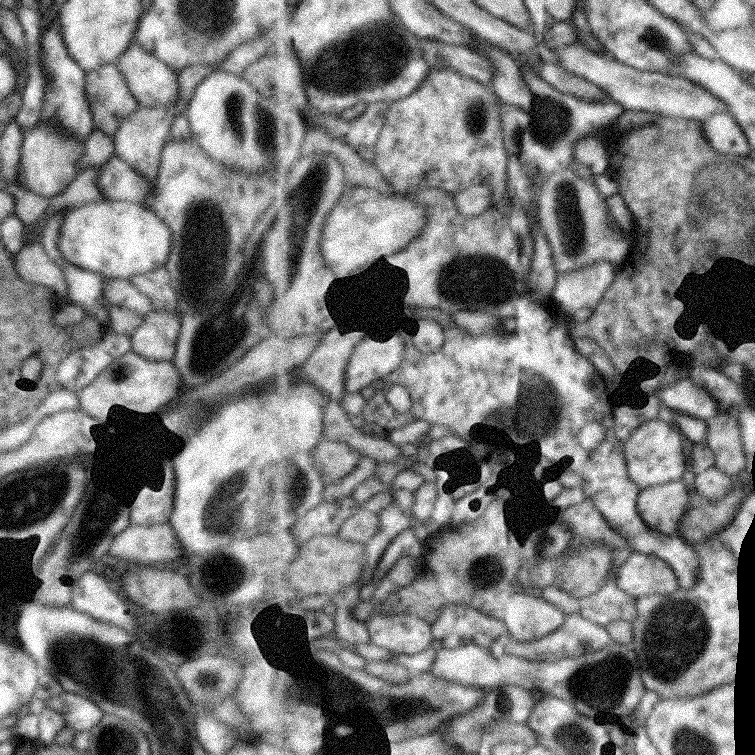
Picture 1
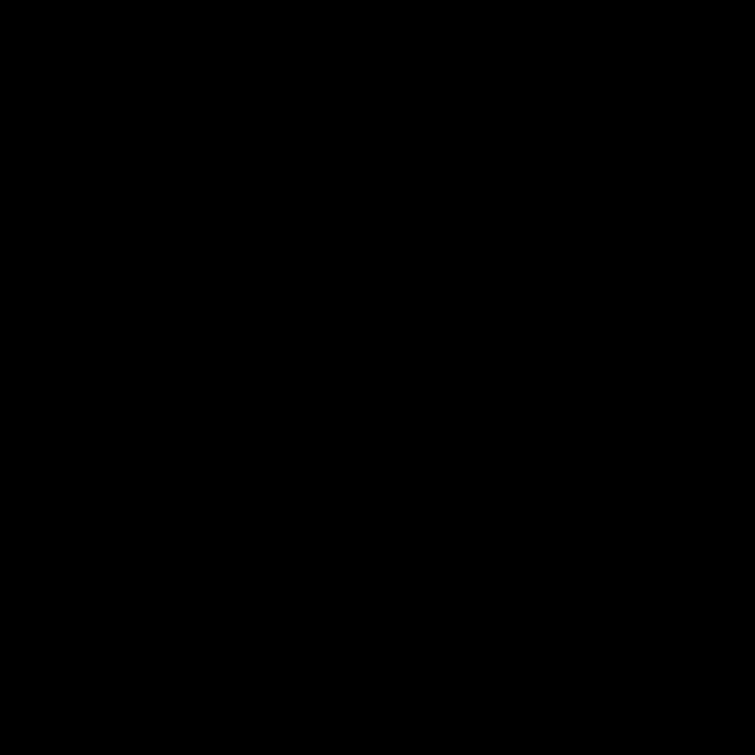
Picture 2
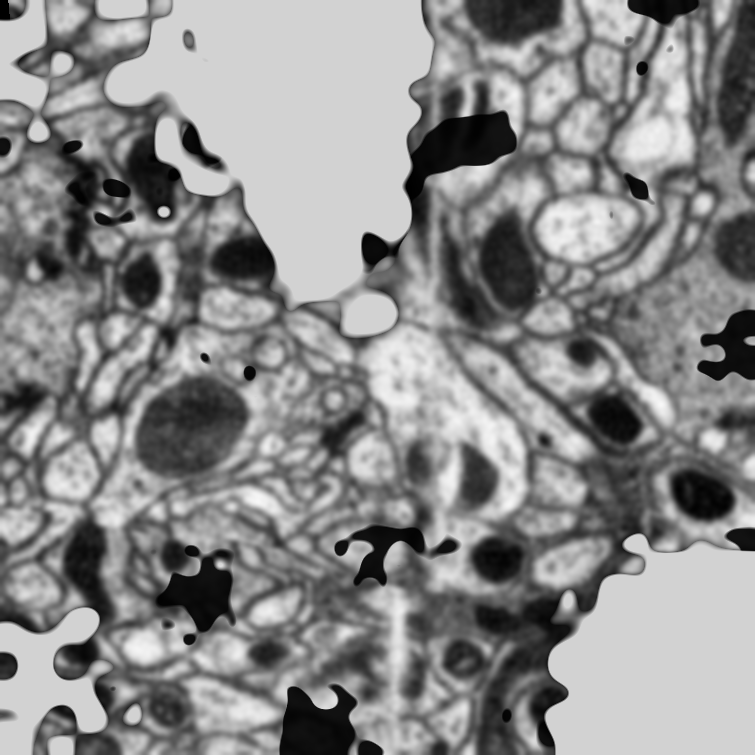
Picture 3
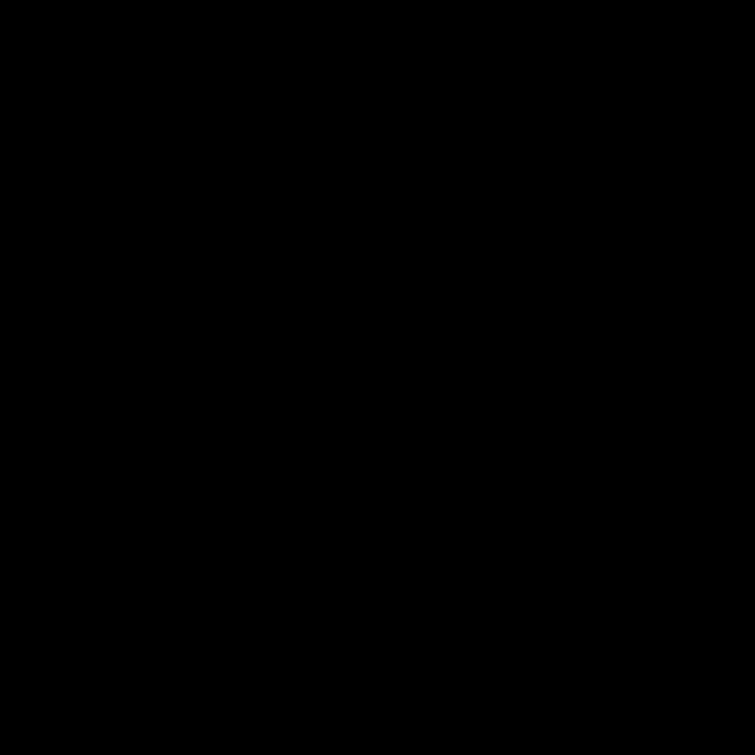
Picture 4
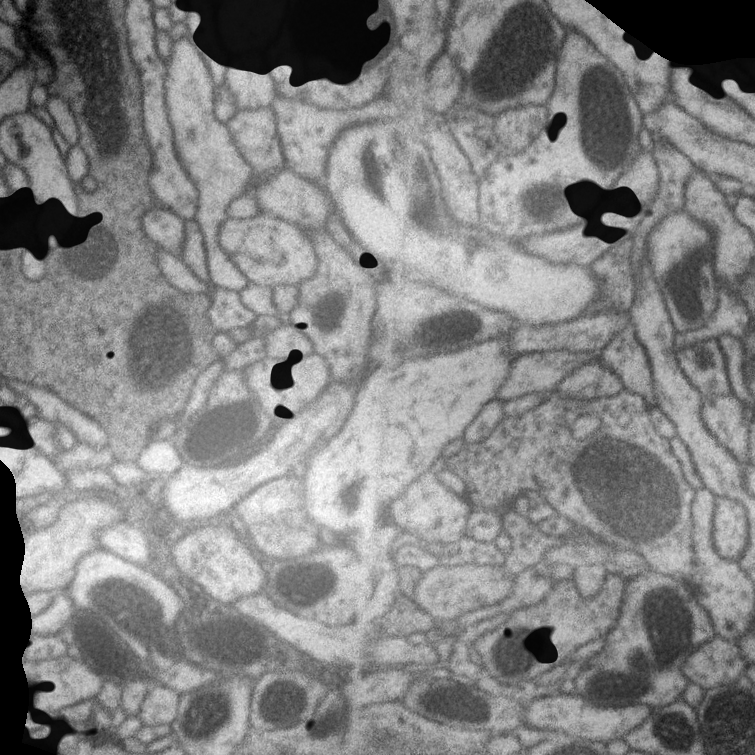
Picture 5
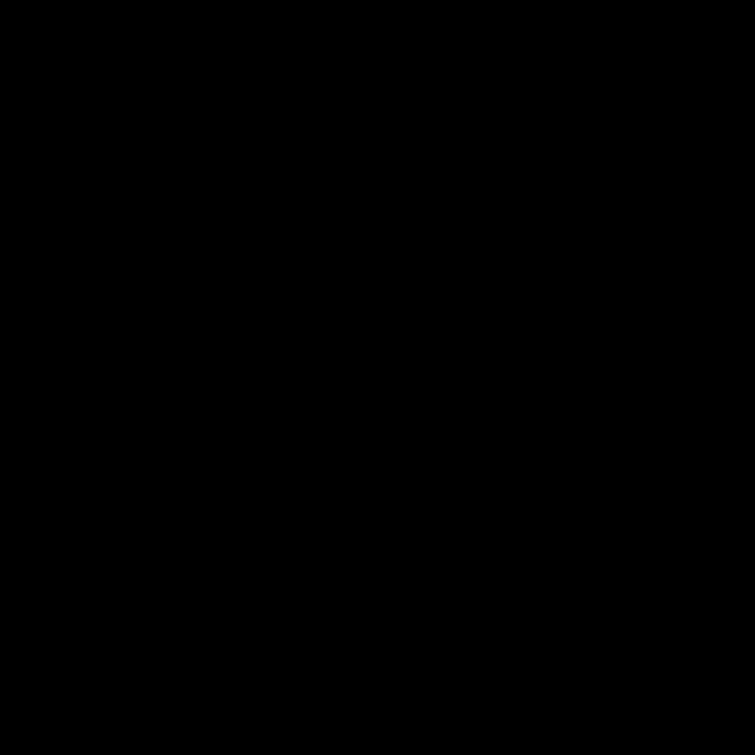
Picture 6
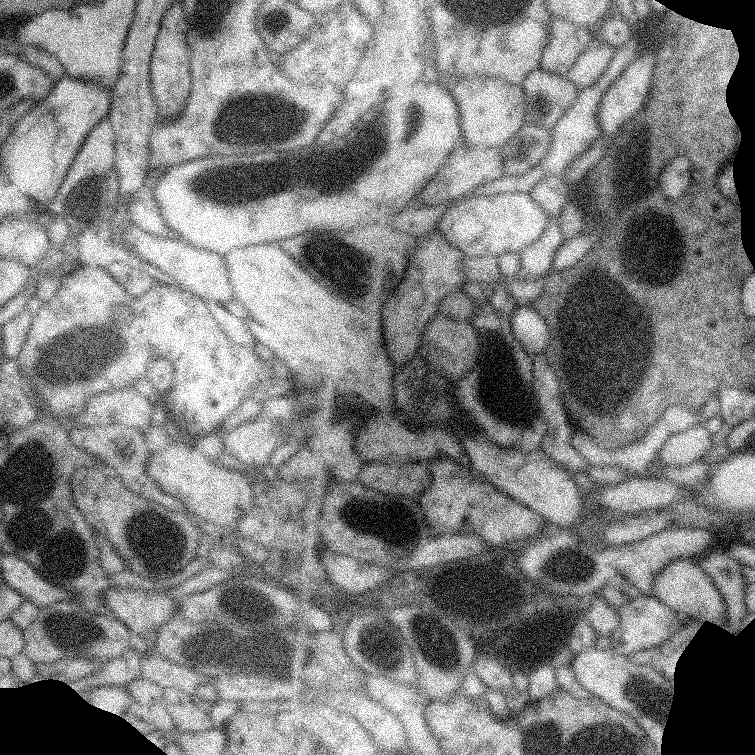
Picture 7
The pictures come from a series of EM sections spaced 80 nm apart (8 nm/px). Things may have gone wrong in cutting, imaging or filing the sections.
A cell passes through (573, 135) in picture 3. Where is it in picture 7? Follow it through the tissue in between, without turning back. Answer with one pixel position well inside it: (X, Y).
(548, 97)

